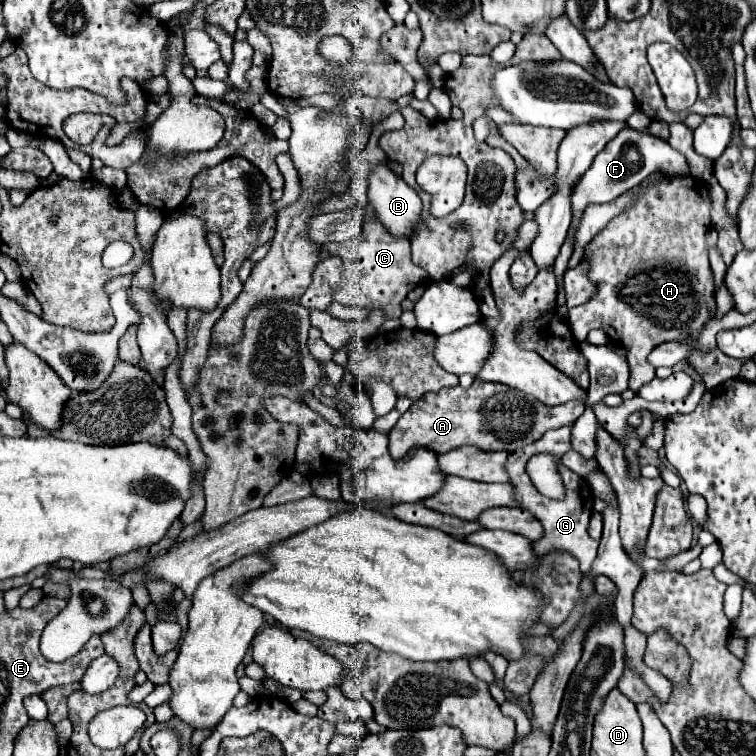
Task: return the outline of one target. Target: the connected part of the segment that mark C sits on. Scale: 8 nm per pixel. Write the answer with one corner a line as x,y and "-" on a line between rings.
367,205
367,225
363,225
363,231
357,239
349,239
339,245
323,245
325,251
329,251
335,257
341,257
343,263
349,265
343,285
339,285
333,293
333,299
345,307
361,307
367,313
381,309
387,319
399,318
402,314
401,299
413,289
413,285
421,285
429,279
429,273
417,267
411,261
411,247
409,239
403,237
391,237
383,225
379,225
379,219
375,217
375,209

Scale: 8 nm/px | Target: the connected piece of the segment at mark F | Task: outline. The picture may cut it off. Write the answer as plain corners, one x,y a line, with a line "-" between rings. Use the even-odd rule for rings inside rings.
623,129
615,139
611,139
605,145
603,151
597,153
597,157
593,159
593,165
585,171
583,177
579,177
579,181
573,187
573,193
571,193
573,221
569,227
569,243
575,245
575,233
579,229
579,221
583,219
581,213
587,209
587,205
615,201
619,195
637,187
651,173
657,173
657,171
665,171
667,175
689,175
687,157
659,137
645,135
635,129

